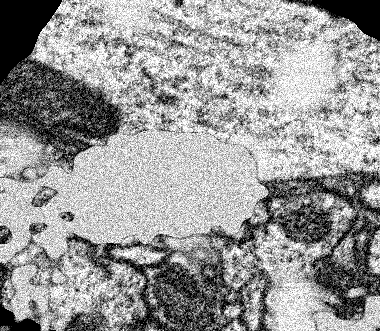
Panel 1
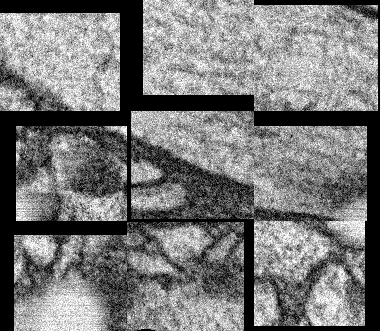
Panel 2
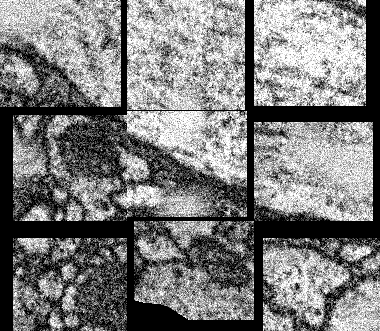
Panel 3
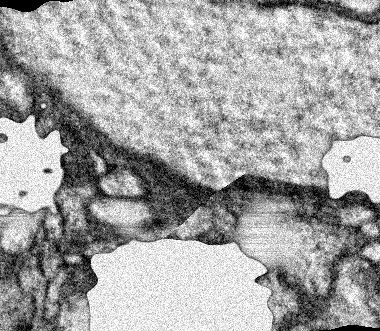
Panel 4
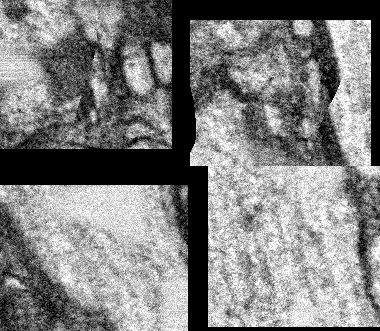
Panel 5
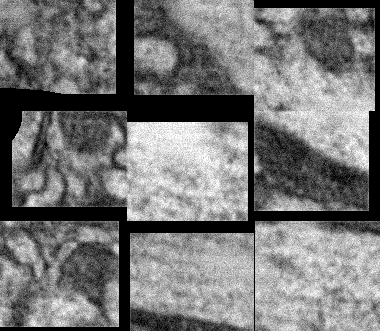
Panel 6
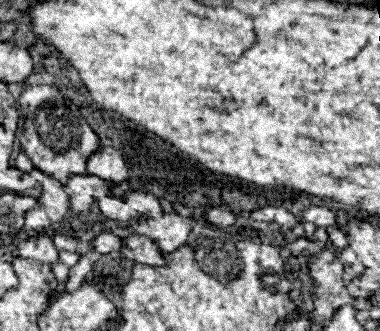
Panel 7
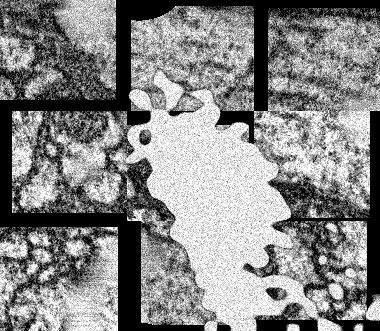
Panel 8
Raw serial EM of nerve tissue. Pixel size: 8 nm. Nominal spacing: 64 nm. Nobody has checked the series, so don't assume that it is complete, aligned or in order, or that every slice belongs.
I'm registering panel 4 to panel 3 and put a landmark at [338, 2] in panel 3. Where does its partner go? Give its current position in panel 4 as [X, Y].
[334, 8]

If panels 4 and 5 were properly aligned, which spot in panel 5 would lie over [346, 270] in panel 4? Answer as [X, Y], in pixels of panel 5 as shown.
[247, 33]

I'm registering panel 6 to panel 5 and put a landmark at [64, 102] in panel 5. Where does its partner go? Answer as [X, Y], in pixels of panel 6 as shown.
[56, 285]

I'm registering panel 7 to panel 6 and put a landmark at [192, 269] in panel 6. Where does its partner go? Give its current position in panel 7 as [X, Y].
[301, 142]

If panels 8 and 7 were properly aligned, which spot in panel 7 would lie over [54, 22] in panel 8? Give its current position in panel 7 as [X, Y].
[50, 28]

